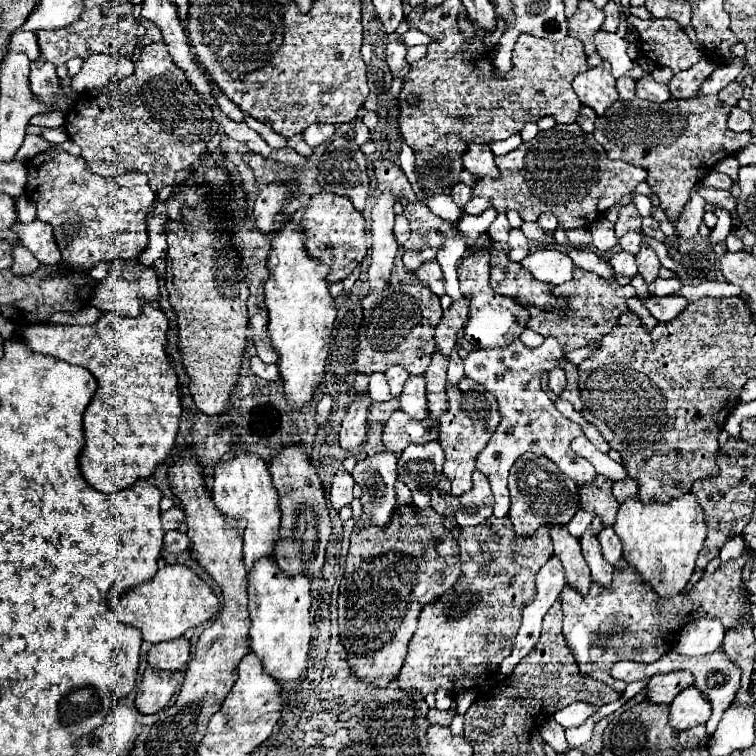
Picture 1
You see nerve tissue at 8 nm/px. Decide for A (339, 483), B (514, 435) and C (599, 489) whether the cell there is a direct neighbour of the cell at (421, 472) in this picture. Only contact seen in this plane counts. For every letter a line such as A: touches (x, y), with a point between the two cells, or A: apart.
A: apart
B: apart
C: apart

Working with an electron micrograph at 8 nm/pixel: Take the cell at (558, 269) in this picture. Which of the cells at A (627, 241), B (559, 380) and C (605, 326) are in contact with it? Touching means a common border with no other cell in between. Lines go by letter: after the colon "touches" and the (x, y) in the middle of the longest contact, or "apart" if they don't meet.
A: apart
B: apart
C: touches (569, 280)

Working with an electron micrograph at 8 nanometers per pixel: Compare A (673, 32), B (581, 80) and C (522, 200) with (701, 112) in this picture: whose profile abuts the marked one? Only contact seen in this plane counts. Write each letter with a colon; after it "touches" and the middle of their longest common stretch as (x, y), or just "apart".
A: apart
B: touches (608, 107)
C: touches (618, 159)

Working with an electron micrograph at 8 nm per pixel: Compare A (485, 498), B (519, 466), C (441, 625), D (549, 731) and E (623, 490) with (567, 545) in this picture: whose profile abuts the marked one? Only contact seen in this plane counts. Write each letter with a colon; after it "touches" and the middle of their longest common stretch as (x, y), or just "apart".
A: apart
B: touches (556, 526)
C: touches (551, 542)
D: apart
E: apart

